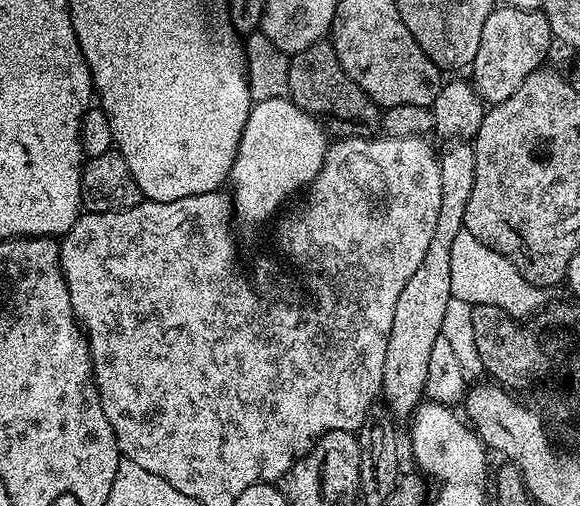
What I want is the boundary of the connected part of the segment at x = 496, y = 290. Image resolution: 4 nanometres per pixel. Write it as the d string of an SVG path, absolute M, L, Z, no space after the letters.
M465 230L459 232L453 242L451 283L458 291L460 288L465 295L482 298L486 303L514 313L516 317L534 314L548 303L548 293L544 289L531 284L520 274L515 264L509 262L504 255L497 254L497 250L489 250L485 242L477 242L477 238L473 238L473 234Z

